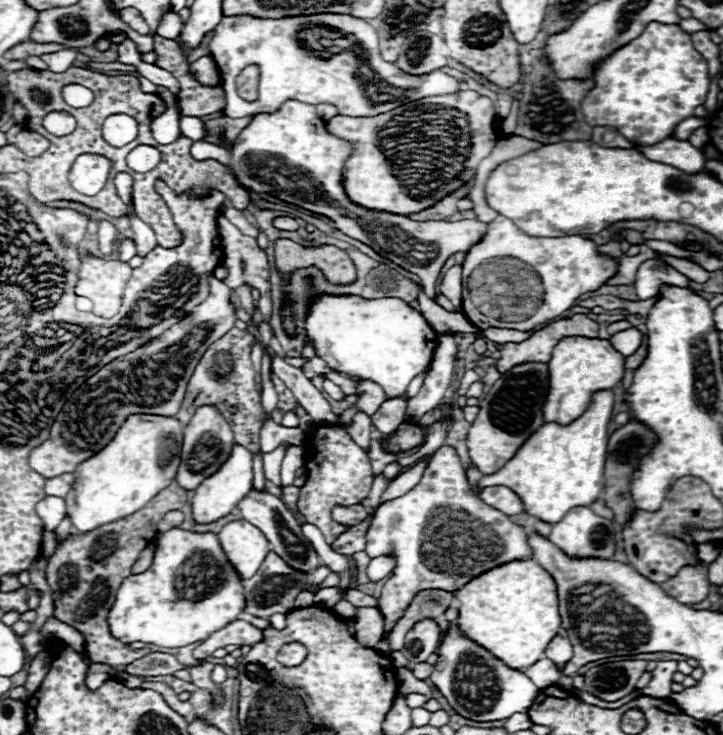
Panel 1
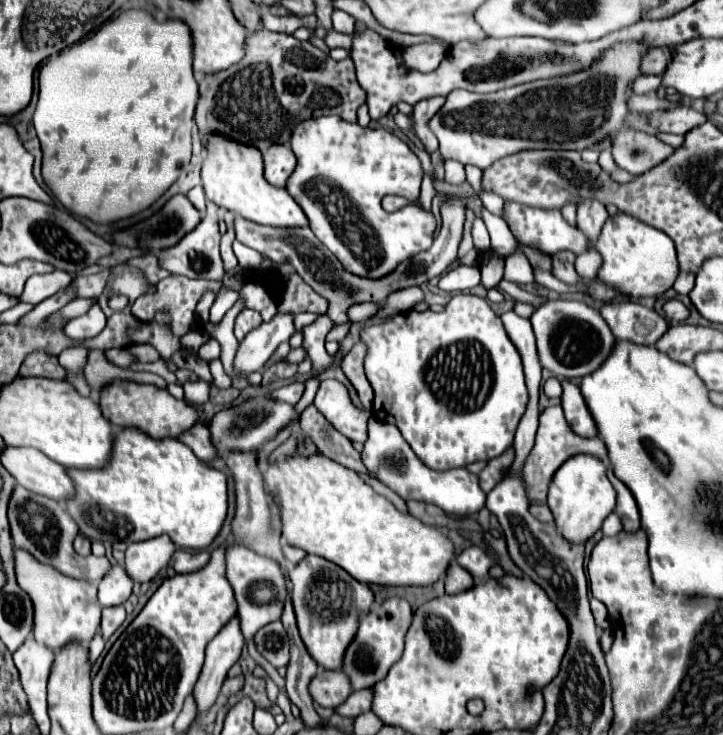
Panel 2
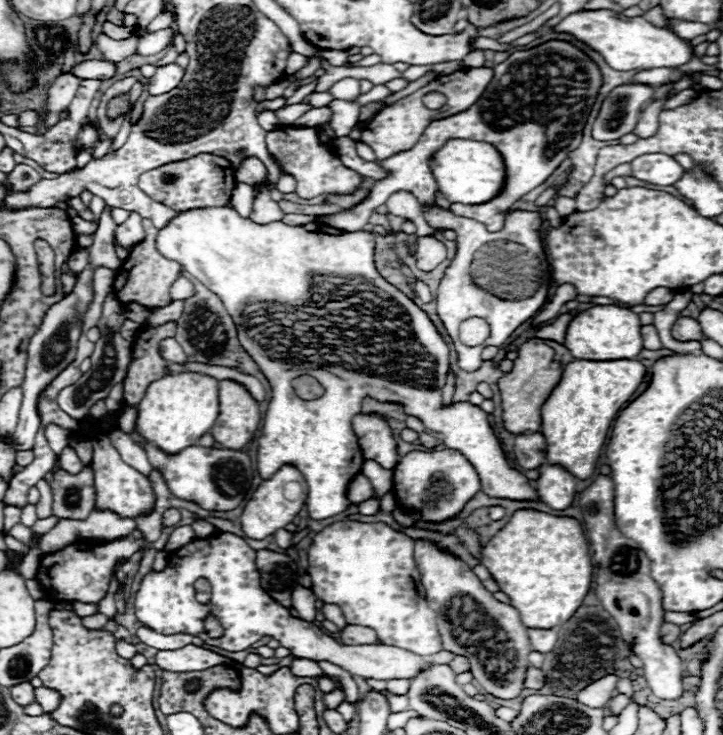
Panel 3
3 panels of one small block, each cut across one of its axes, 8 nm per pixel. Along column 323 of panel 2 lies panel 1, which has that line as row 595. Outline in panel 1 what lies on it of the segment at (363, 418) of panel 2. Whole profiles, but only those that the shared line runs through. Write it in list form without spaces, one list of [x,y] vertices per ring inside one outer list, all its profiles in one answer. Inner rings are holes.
[[[444,444],[442,448],[436,450],[434,458],[430,460],[428,468],[424,470],[422,480],[408,494],[378,506],[378,510],[374,512],[374,520],[366,534],[364,552],[370,558],[382,556],[382,554],[392,554],[396,560],[394,572],[388,578],[388,582],[384,584],[382,594],[380,594],[380,612],[384,616],[384,638],[380,644],[374,646],[378,652],[382,652],[386,656],[390,654],[390,648],[388,648],[390,628],[402,616],[402,612],[406,610],[406,606],[410,604],[410,600],[414,598],[416,592],[420,592],[420,590],[456,592],[464,584],[468,584],[472,578],[492,570],[496,566],[502,566],[512,560],[530,560],[532,558],[532,548],[528,544],[528,534],[526,534],[524,526],[514,524],[514,520],[510,516],[506,516],[506,514],[490,508],[488,504],[482,504],[482,500],[478,500],[478,496],[470,490],[466,470],[464,470],[456,450],[448,444]]]

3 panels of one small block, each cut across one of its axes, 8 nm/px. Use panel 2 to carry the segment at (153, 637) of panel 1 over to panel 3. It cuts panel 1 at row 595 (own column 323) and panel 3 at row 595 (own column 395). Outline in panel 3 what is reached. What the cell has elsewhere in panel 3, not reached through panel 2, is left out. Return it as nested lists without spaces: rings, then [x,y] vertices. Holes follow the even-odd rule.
[[[216,532],[208,538],[194,538],[186,546],[168,554],[168,566],[160,572],[148,572],[140,590],[134,596],[136,618],[160,632],[160,634],[192,634],[204,640],[204,644],[218,646],[228,652],[240,652],[250,648],[262,636],[270,636],[280,642],[280,646],[288,648],[292,656],[308,658],[316,662],[332,662],[352,676],[390,680],[390,678],[412,678],[424,668],[424,658],[406,652],[396,646],[346,646],[338,644],[326,632],[322,632],[312,622],[294,618],[288,608],[280,606],[274,598],[270,598],[260,586],[260,572],[256,568],[256,550],[252,550],[244,538],[230,532]],[[198,578],[206,578],[212,586],[210,604],[200,604],[194,598],[194,582]],[[212,612],[224,626],[224,636],[214,640],[204,632],[204,618]]]

